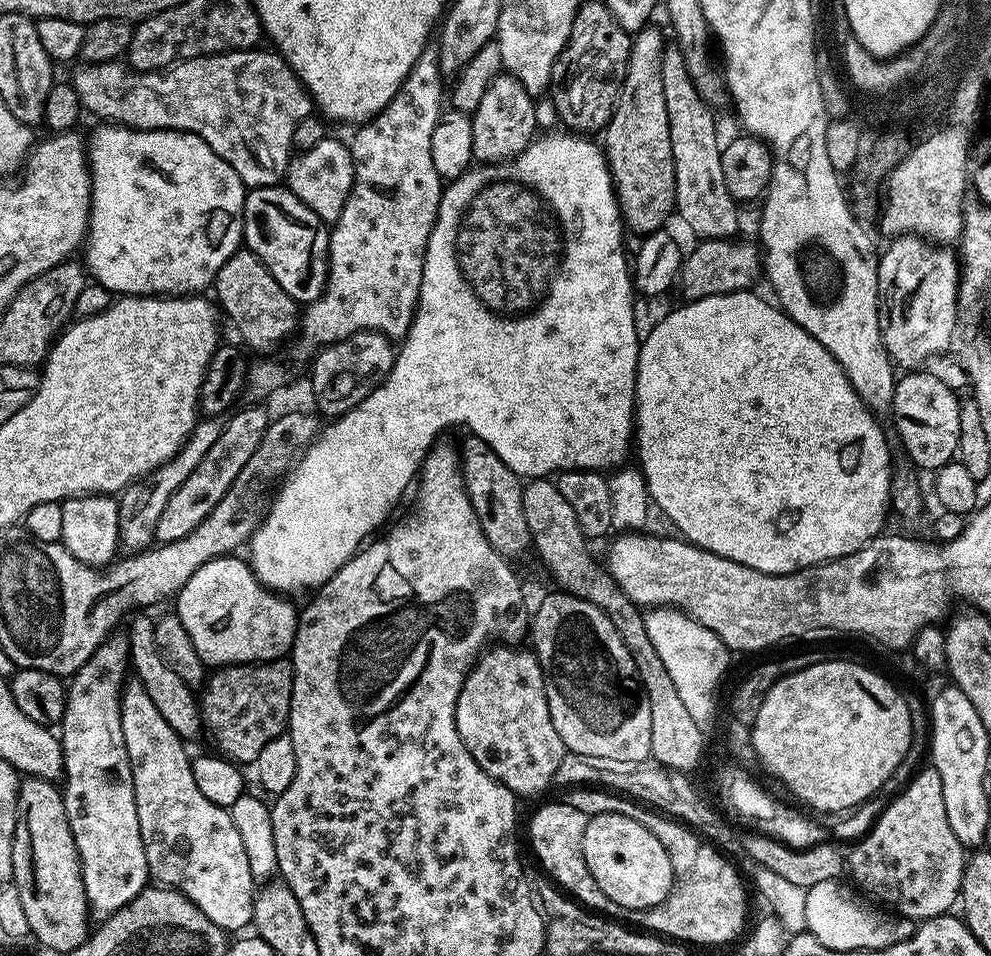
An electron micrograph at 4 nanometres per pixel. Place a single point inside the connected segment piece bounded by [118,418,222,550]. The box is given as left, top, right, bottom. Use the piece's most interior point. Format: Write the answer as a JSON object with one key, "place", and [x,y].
{"place":[141,503]}

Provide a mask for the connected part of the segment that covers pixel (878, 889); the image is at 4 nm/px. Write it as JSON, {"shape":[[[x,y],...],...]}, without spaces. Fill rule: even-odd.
{"shape":[[[925,766],[909,782],[908,789],[881,812],[867,836],[851,848],[846,856],[850,876],[852,872],[853,878],[893,913],[919,922],[951,913],[952,903],[959,901],[966,849],[950,830],[946,802],[942,802],[942,778],[931,766]]]}

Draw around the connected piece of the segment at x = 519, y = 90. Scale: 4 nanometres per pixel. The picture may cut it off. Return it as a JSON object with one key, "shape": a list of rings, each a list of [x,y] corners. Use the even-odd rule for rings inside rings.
{"shape":[[[501,74],[490,82],[488,89],[478,102],[476,111],[471,113],[474,144],[472,159],[476,162],[499,162],[510,160],[532,143],[538,129],[534,122],[536,100],[529,94],[522,82],[514,77]]]}

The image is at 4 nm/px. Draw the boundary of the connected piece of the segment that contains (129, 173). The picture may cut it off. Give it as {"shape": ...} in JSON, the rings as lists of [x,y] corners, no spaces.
{"shape":[[[100,126],[96,128],[86,140],[88,150],[88,167],[92,174],[92,209],[88,215],[88,235],[86,243],[83,245],[82,263],[86,269],[87,275],[95,283],[101,284],[110,294],[119,294],[120,296],[170,296],[179,298],[193,294],[203,293],[203,288],[211,289],[213,287],[218,270],[235,252],[241,251],[242,241],[244,239],[244,198],[246,189],[244,183],[238,178],[236,173],[228,163],[198,134],[189,132],[175,132],[174,130],[142,130],[139,132],[136,128],[126,128],[123,126]]]}

